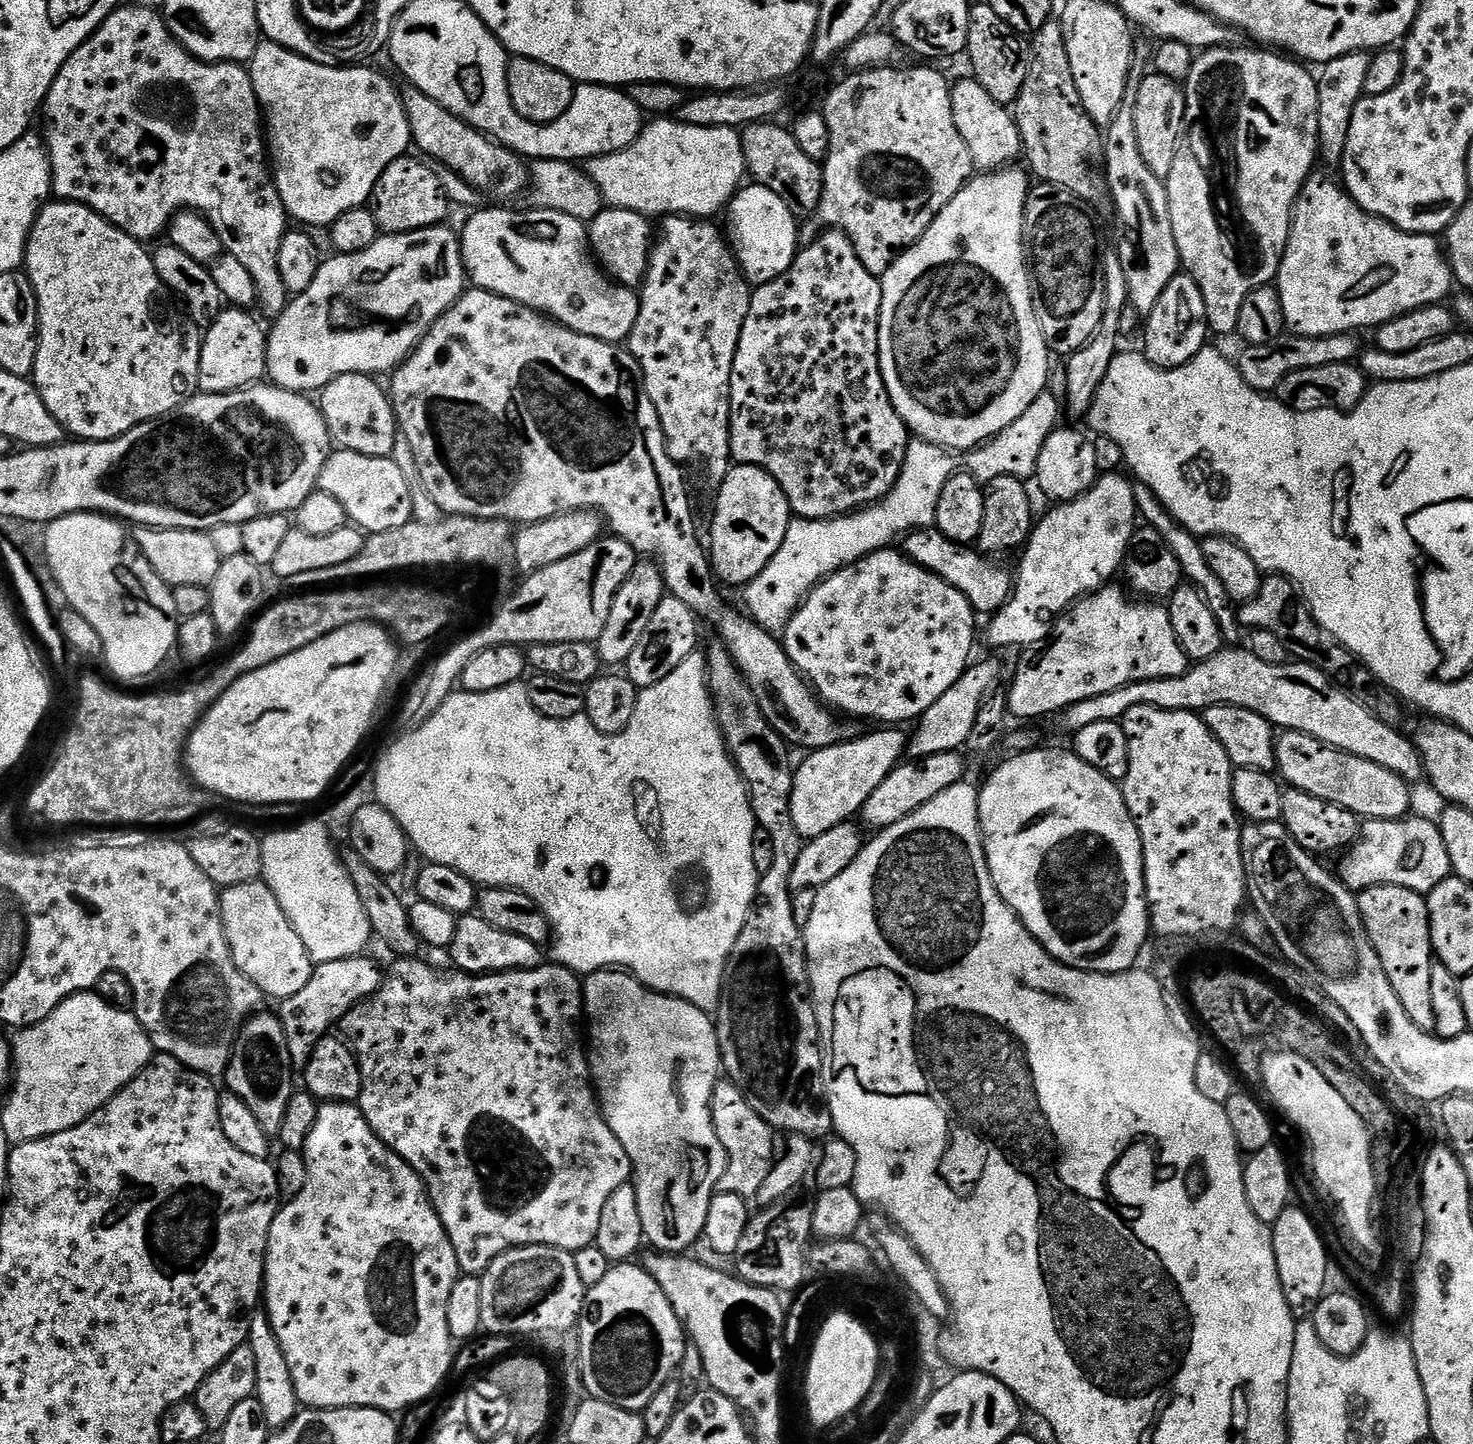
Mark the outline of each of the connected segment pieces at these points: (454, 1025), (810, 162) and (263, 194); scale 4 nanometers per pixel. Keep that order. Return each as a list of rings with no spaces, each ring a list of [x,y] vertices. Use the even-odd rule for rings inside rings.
[[[397,959],[396,965],[387,969],[380,989],[354,1005],[338,1025],[343,1039],[350,1042],[352,1051],[356,1053],[356,1062],[360,1066],[362,1090],[358,1107],[364,1113],[366,1122],[387,1148],[394,1149],[423,1178],[428,1199],[436,1207],[442,1226],[454,1246],[461,1273],[482,1274],[494,1258],[510,1248],[524,1248],[528,1244],[545,1244],[573,1254],[595,1244],[598,1221],[602,1218],[606,1201],[614,1190],[629,1183],[634,1173],[632,1160],[606,1122],[592,1083],[586,1040],[582,1035],[585,1014],[581,977],[555,962],[545,962],[539,968],[521,972],[473,974],[459,970],[439,972],[420,959]]]
[[[776,122],[750,124],[740,137],[744,151],[744,167],[753,181],[778,194],[797,217],[811,217],[816,211],[824,189],[824,169],[821,161],[810,158],[794,142],[794,134],[787,127],[779,128]]]
[[[128,4],[116,8],[106,18],[106,22],[102,22],[102,26],[98,26],[96,33],[90,37],[86,42],[82,42],[82,46],[78,46],[78,50],[74,50],[74,54],[70,54],[70,58],[66,58],[66,66],[62,66],[62,70],[58,70],[58,78],[54,78],[54,86],[50,86],[50,90],[46,94],[44,99],[44,106],[42,109],[42,120],[44,116],[44,124],[48,129],[43,129],[42,135],[44,137],[45,144],[48,145],[48,157],[52,163],[52,190],[56,200],[66,200],[74,204],[85,204],[87,208],[93,208],[99,216],[106,218],[114,226],[118,226],[118,230],[122,230],[126,234],[130,234],[130,238],[139,240],[141,242],[149,242],[156,235],[163,233],[167,229],[168,225],[172,223],[172,219],[176,217],[176,213],[185,210],[195,210],[204,216],[210,223],[212,223],[216,229],[220,231],[220,237],[224,243],[224,251],[229,256],[238,258],[238,262],[242,262],[242,266],[246,266],[246,270],[250,270],[250,278],[254,278],[256,283],[256,299],[259,307],[264,307],[264,312],[269,316],[269,321],[275,322],[279,316],[284,313],[286,306],[290,299],[290,293],[286,290],[286,286],[282,282],[282,274],[278,274],[278,246],[282,242],[284,233],[290,224],[290,217],[287,212],[284,211],[284,203],[282,198],[278,194],[276,189],[276,181],[274,179],[274,173],[270,167],[270,157],[266,151],[266,132],[262,127],[262,113],[260,111],[260,103],[258,98],[254,94],[254,86],[252,85],[252,79],[248,73],[247,67],[242,64],[207,64],[204,60],[199,60],[197,56],[191,56],[188,51],[177,40],[172,37],[172,32],[168,28],[168,23],[163,18],[163,15],[159,11],[156,12],[152,8],[143,8],[140,4]]]

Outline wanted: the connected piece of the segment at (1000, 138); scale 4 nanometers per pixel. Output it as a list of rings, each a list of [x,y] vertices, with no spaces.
[[[967,79],[951,85],[950,106],[954,110],[954,126],[958,126],[958,134],[962,134],[966,150],[970,150],[972,167],[981,173],[1007,168],[1022,156],[1015,115],[1005,105],[994,102],[978,81]]]

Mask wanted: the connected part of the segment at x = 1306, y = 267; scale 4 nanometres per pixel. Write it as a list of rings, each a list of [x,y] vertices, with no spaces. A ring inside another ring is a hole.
[[[1312,174],[1302,186],[1300,196],[1296,200],[1292,212],[1292,228],[1289,230],[1289,244],[1286,246],[1285,256],[1282,258],[1280,272],[1274,281],[1274,287],[1282,298],[1285,325],[1297,336],[1329,336],[1339,332],[1355,333],[1360,330],[1356,328],[1372,330],[1387,320],[1405,316],[1407,312],[1413,312],[1419,308],[1425,308],[1427,304],[1441,303],[1445,299],[1443,296],[1451,288],[1454,288],[1452,267],[1448,265],[1448,258],[1441,241],[1436,236],[1415,236],[1413,232],[1403,232],[1401,228],[1395,228],[1394,225],[1388,224],[1385,220],[1380,220],[1369,212],[1363,212],[1337,181],[1336,184],[1328,176]]]

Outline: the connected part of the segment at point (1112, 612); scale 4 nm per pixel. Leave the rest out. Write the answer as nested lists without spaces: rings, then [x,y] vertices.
[[[1112,587],[1099,588],[1089,596],[1077,600],[1056,621],[1052,635],[1043,644],[1028,646],[1021,651],[1024,653],[1016,664],[1016,681],[1013,682],[1012,689],[1007,689],[1006,692],[1008,710],[1013,717],[1036,720],[1039,716],[1050,715],[1051,712],[1060,714],[1072,704],[1094,698],[1098,694],[1106,694],[1110,690],[1124,688],[1139,680],[1170,678],[1188,671],[1190,661],[1174,634],[1167,607],[1160,602],[1141,602],[1136,598],[1128,600],[1129,593],[1123,587]]]

